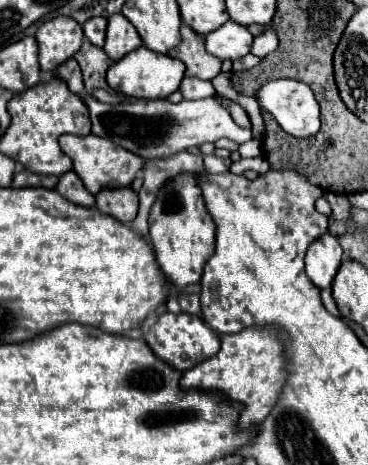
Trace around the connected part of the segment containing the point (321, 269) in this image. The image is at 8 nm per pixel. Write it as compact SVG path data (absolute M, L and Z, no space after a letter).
M333 233L321 235L307 249L305 271L307 271L309 279L319 289L331 285L331 281L333 281L339 265L341 265L341 259L343 259L341 255L343 255L343 249L341 249L341 245Z

